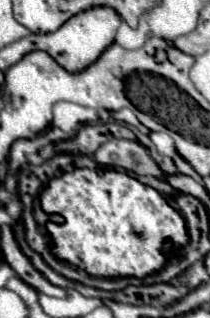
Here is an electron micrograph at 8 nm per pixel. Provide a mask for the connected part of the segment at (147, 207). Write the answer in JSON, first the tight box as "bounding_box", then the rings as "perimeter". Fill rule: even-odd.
{"bounding_box":[41,168,189,278],"perimeter":[[[75,168],[73,172],[51,180],[41,194],[41,208],[49,216],[47,230],[51,238],[55,238],[55,254],[91,276],[145,278],[147,274],[161,270],[167,262],[167,254],[161,252],[165,238],[173,240],[175,250],[179,246],[185,246],[189,240],[183,216],[155,188],[145,186],[127,172],[113,168]]]}

